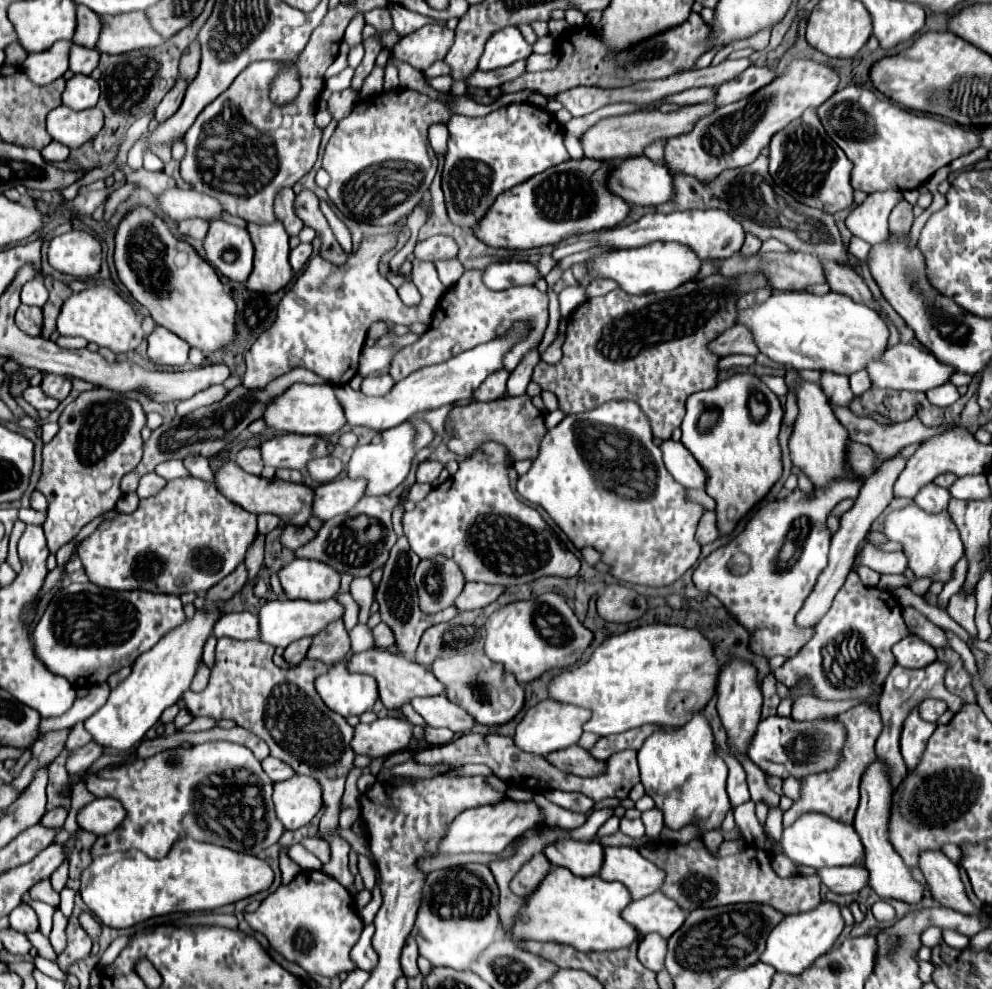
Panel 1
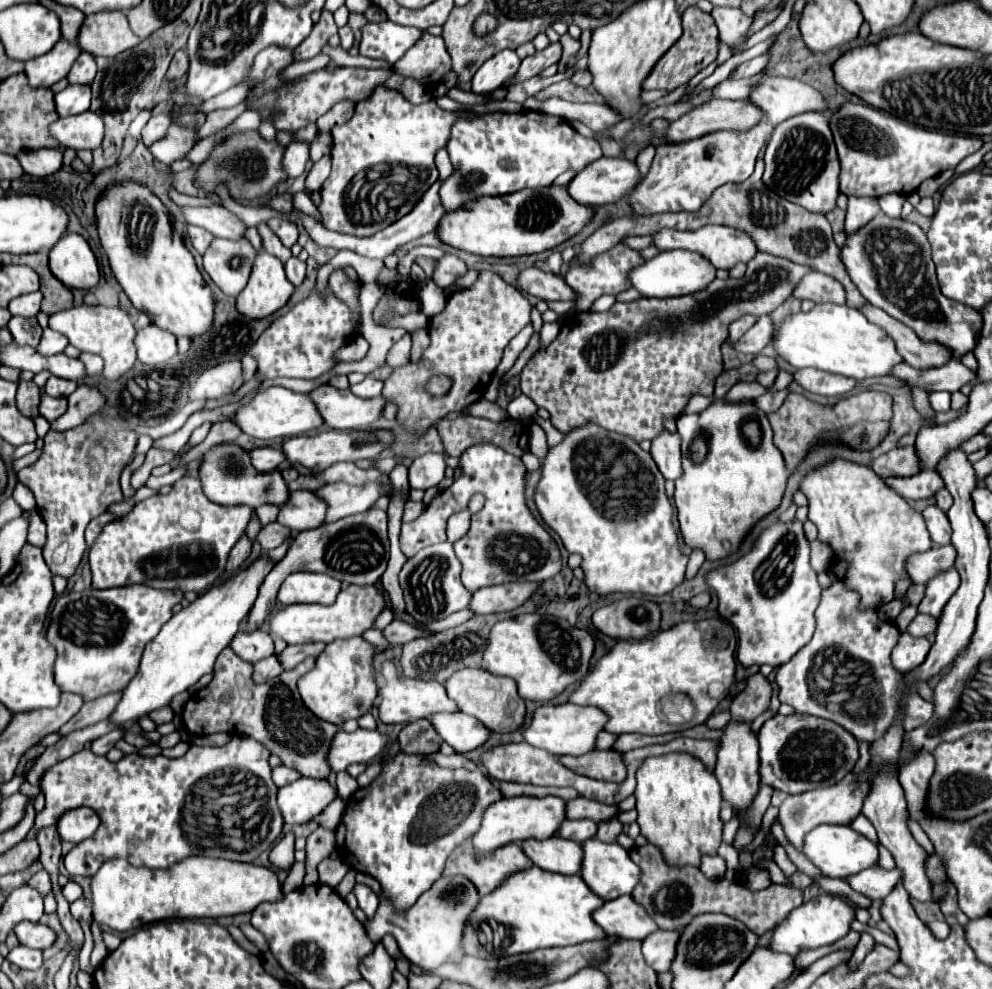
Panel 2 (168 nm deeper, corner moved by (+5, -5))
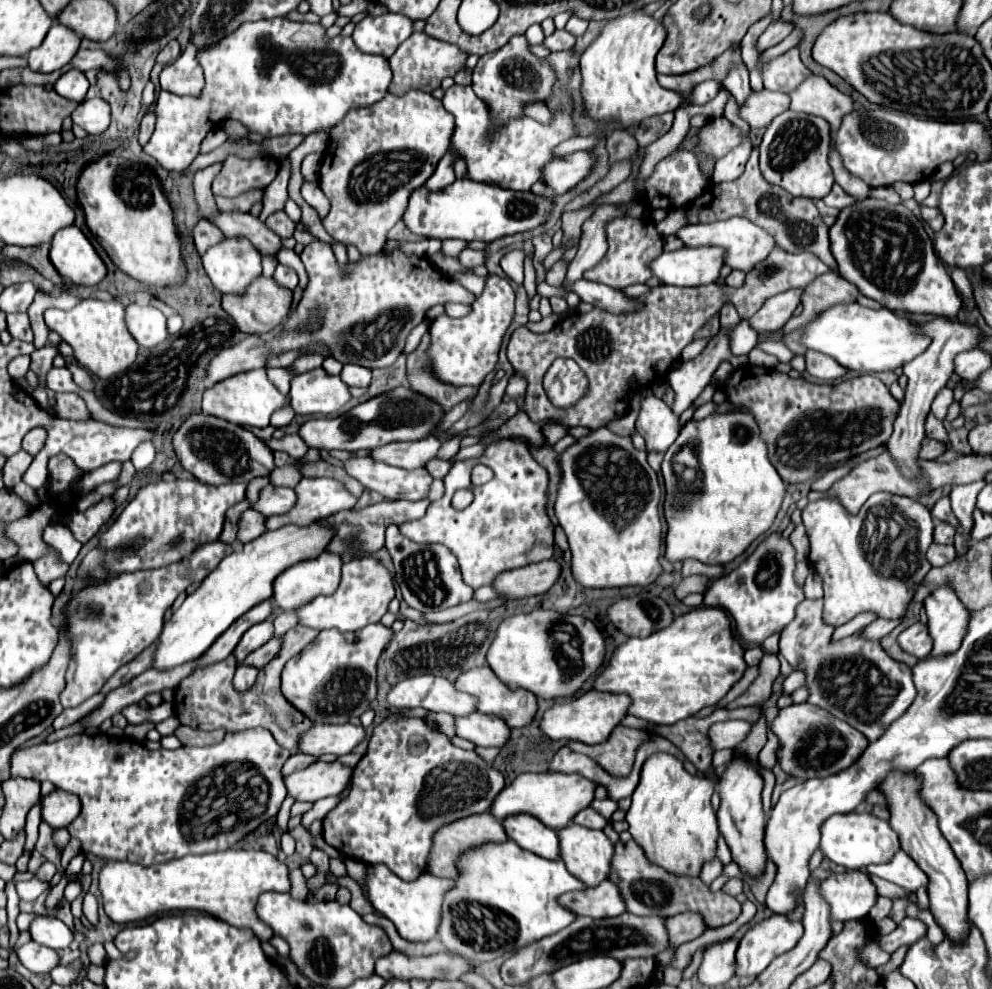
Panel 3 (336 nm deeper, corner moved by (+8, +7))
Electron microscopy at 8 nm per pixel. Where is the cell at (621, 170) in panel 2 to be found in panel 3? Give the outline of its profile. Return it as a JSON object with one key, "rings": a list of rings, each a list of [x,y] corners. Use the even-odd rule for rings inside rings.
{"rings":[[[578,151],[566,157],[558,157],[548,161],[542,167],[542,181],[546,187],[550,187],[556,195],[566,193],[576,183],[580,183],[592,169],[594,155],[590,151]]]}

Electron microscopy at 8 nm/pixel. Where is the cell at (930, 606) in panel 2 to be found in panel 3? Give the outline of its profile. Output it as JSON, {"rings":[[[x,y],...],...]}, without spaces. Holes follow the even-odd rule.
{"rings":[[[938,587],[926,601],[928,629],[934,639],[934,649],[930,657],[944,657],[956,653],[962,645],[962,639],[968,633],[970,611],[958,601],[956,593],[950,587]]]}

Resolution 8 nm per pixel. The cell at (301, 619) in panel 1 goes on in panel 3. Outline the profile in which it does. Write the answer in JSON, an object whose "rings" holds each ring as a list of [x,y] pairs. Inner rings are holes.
{"rings":[[[372,555],[356,557],[348,563],[344,563],[342,583],[330,597],[316,597],[302,609],[298,609],[300,625],[314,627],[314,629],[338,629],[342,633],[358,631],[370,623],[378,623],[382,615],[388,611],[390,601],[394,599],[394,579],[390,571],[384,567],[384,563]]]}

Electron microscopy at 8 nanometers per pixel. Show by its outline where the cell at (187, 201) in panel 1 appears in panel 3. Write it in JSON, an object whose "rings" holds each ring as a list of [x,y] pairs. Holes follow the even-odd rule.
{"rings":[[[218,213],[214,223],[226,237],[246,237],[260,251],[260,255],[276,259],[278,251],[282,249],[282,239],[250,213]]]}

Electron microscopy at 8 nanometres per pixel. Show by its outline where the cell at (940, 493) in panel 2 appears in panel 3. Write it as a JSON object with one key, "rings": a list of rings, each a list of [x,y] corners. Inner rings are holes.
{"rings":[[[948,497],[940,499],[940,501],[934,505],[934,509],[932,509],[932,517],[938,519],[938,521],[944,521],[944,523],[950,523],[954,529],[960,527],[960,521],[956,519],[956,515],[952,515],[952,507],[950,507]]]}

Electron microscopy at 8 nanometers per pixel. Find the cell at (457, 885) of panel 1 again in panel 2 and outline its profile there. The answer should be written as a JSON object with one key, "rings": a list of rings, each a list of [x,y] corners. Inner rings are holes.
{"rings":[[[357,872],[356,881],[369,885],[379,897],[379,909],[371,919],[368,919],[364,912],[358,907],[354,910],[355,916],[363,922],[369,937],[373,943],[381,941],[383,935],[391,933],[397,939],[397,945],[401,953],[417,967],[425,971],[433,971],[445,961],[449,961],[457,951],[461,951],[461,939],[465,935],[465,927],[469,923],[469,915],[473,909],[479,905],[479,893],[477,887],[465,877],[465,875],[451,875],[451,877],[439,877],[431,889],[427,889],[417,903],[405,911],[405,913],[395,913],[393,907],[381,897],[380,883],[367,875],[366,873]]]}

